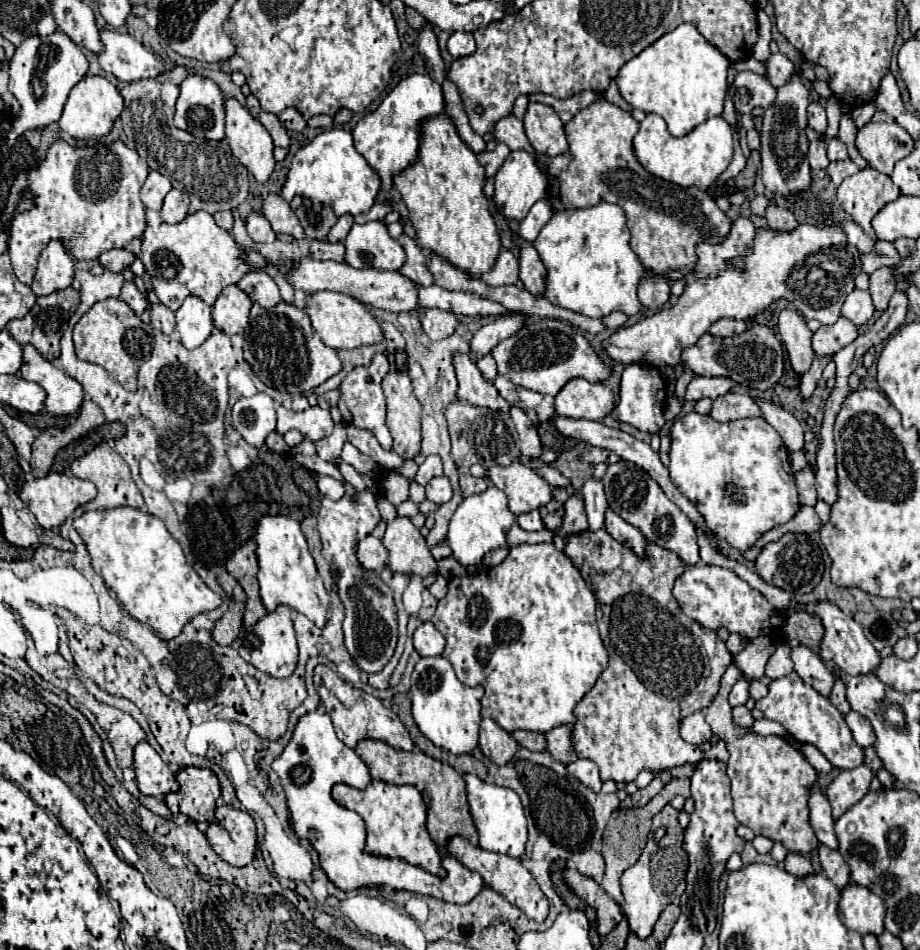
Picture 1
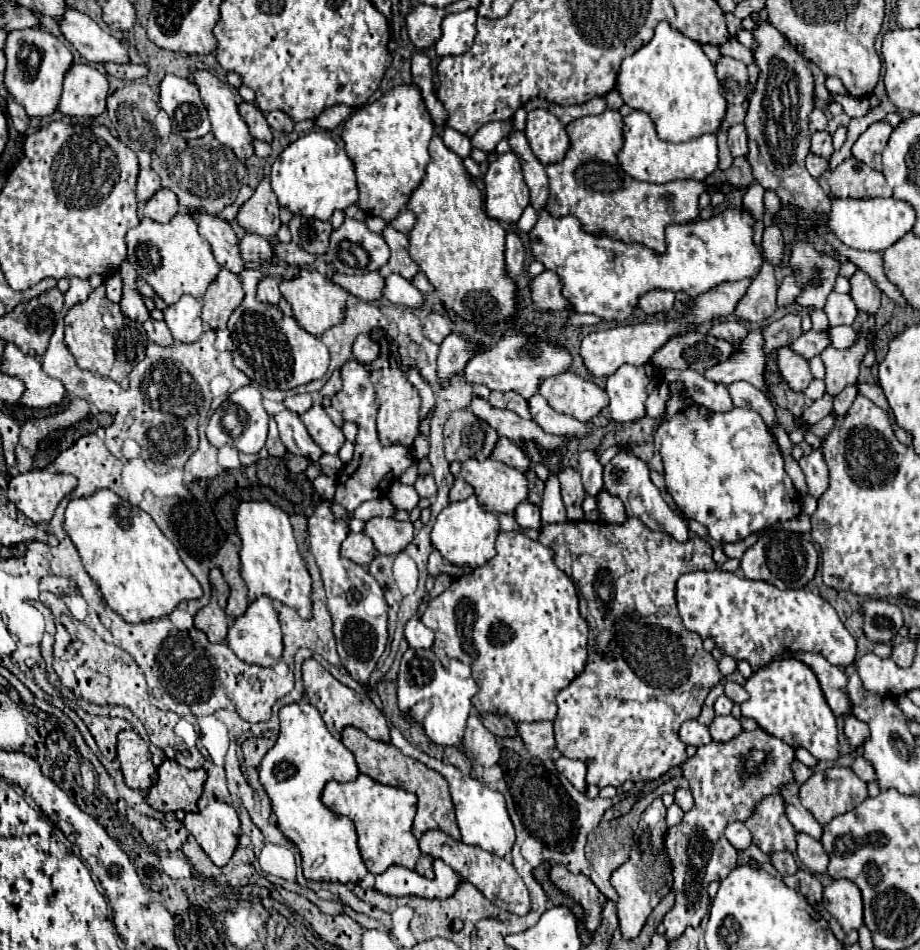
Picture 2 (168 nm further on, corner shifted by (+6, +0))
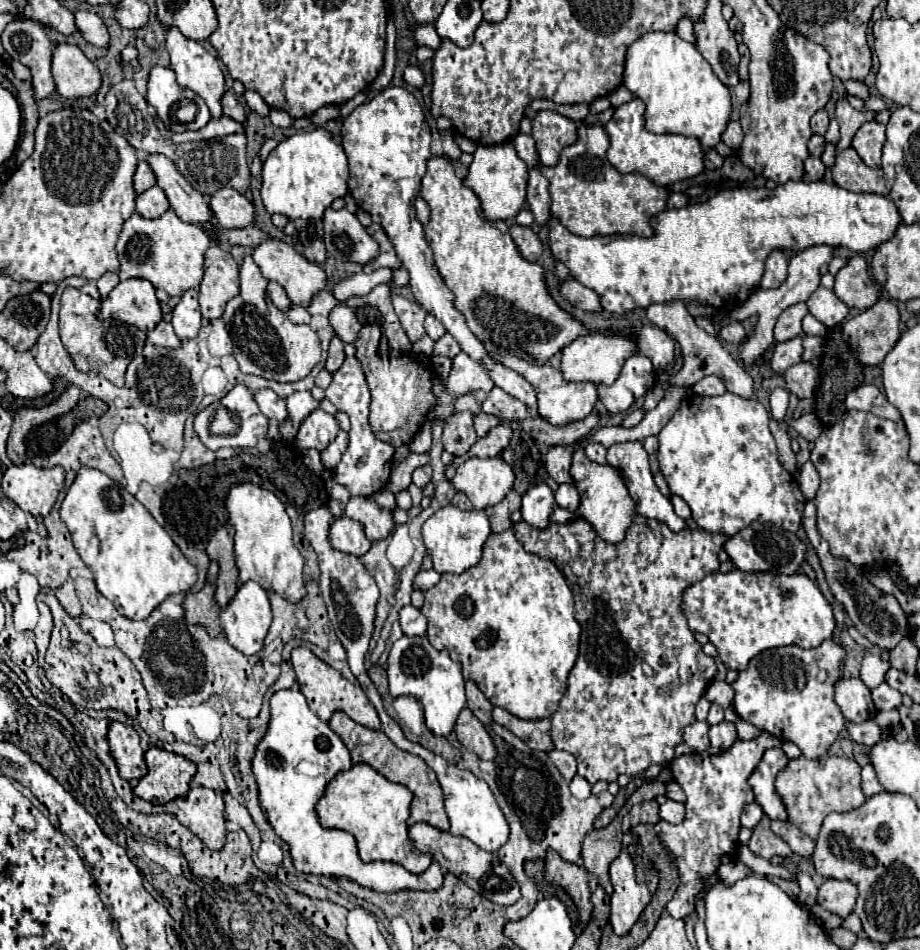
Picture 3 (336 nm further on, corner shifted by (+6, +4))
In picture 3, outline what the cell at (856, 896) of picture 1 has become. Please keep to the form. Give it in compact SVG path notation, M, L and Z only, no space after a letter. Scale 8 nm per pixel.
M828 879L820 889L818 889L818 905L840 915L842 919L848 917L854 911L858 899L858 889L852 881L844 879Z

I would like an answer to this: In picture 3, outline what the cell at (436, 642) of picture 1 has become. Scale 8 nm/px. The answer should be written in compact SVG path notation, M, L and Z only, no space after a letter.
M406 605L400 609L400 627L408 637L424 637L426 635L426 617L420 609Z

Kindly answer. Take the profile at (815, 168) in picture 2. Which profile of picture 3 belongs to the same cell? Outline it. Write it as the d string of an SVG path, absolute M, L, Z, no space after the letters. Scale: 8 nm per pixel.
M808 157L806 163L804 163L804 167L806 167L804 181L820 181L824 177L826 167L824 167L824 163L822 163L820 157Z

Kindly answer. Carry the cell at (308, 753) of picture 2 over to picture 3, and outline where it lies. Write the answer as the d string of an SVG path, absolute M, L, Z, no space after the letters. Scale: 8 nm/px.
M300 687L284 689L272 695L270 699L270 725L268 733L256 747L256 755L252 759L252 771L260 789L260 805L266 811L266 817L274 831L290 845L290 855L294 867L300 873L324 875L324 877L348 877L362 887L394 893L402 889L416 891L436 891L444 883L444 873L438 861L422 875L408 873L398 863L362 863L356 849L356 839L342 829L324 829L318 821L316 801L324 795L326 785L338 771L350 769L352 759L344 741L324 723L306 703Z

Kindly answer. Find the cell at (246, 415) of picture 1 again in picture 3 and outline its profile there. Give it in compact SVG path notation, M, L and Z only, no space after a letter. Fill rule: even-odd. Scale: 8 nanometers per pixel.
M236 385L228 395L224 395L218 403L208 405L208 407L206 407L202 413L198 413L196 419L194 419L194 431L200 435L202 443L204 443L206 447L210 447L212 451L216 451L216 449L220 449L220 447L252 449L252 447L256 447L256 443L258 443L260 439L266 437L266 429L268 429L268 417L258 409L258 403L256 403L256 399L254 399L254 393L252 393L246 385ZM218 407L228 409L228 415L230 415L230 419L232 419L232 423L234 423L234 431L232 431L230 435L216 435L216 433L212 433L212 419L214 419L214 413L216 413Z

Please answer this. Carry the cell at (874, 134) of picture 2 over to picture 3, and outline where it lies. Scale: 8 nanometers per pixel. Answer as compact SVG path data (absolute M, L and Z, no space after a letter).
M868 121L856 131L856 135L852 139L852 147L856 149L856 153L862 157L862 161L868 167L880 167L884 131L886 131L886 127L882 123Z

